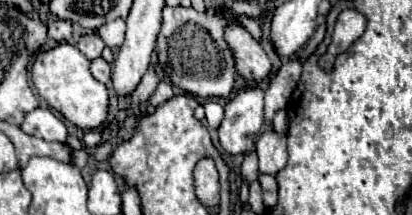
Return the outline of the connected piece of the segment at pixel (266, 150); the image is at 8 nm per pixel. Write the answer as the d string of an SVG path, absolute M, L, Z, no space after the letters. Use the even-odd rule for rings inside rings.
M265 130L257 140L259 172L275 176L287 164L287 136L275 130Z

